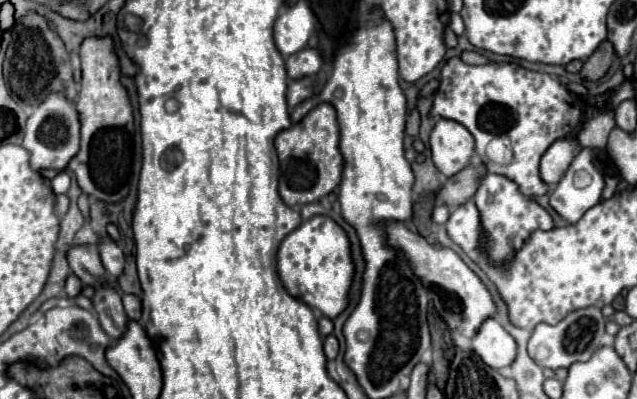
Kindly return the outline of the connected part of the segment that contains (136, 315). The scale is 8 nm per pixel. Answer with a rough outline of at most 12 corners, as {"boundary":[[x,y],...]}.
{"boundary":[[124,294],[122,303],[128,319],[139,321],[141,301]]}

